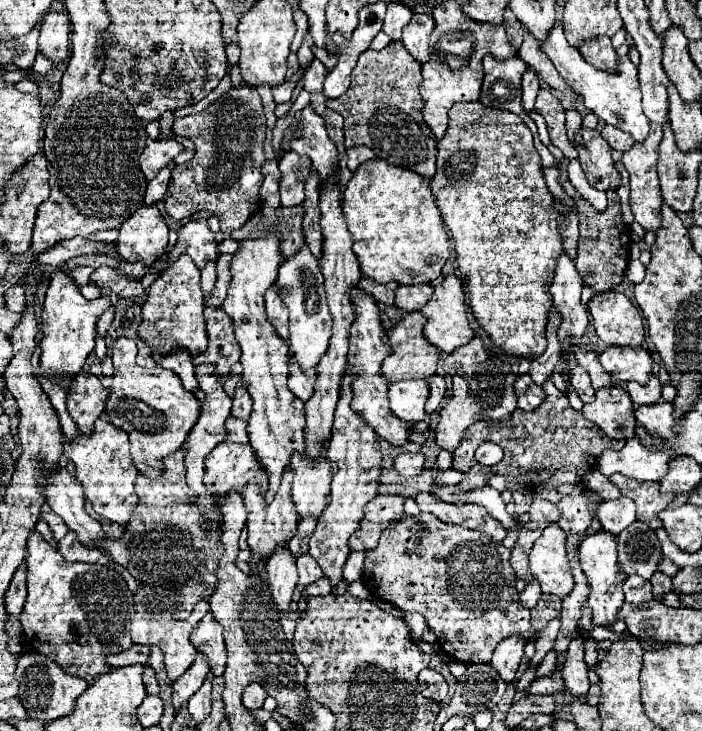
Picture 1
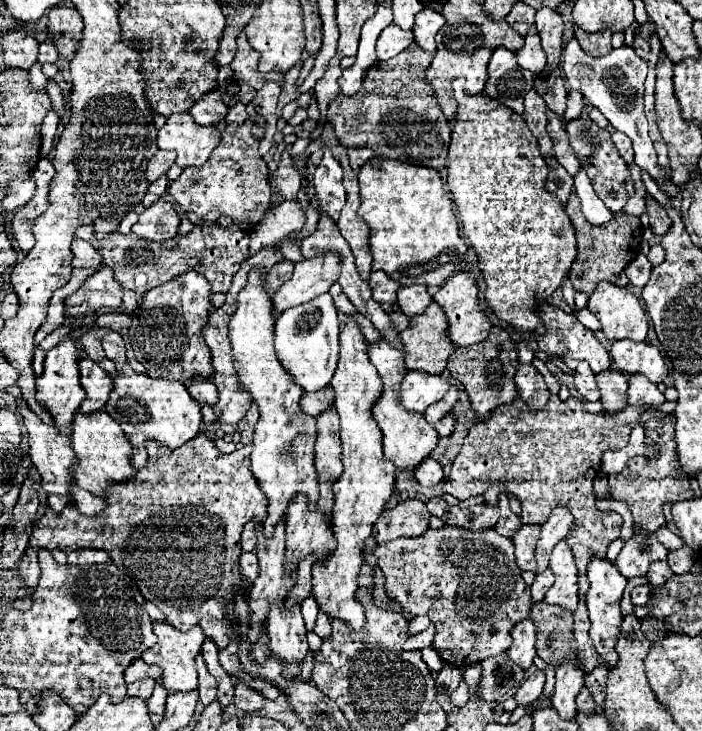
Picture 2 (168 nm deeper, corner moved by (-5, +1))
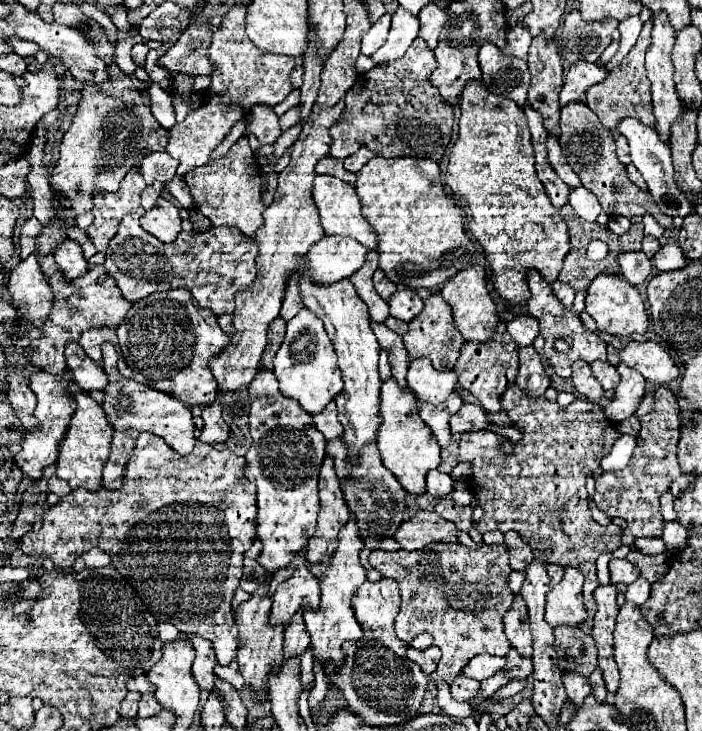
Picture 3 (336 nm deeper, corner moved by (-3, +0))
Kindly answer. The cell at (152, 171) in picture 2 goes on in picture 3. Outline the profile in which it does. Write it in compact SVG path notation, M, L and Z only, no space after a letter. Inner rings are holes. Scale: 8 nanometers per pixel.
M153 152L139 166L147 184L153 184L155 180L159 182L171 180L175 176L175 168L177 160L173 160L173 156L169 156L167 152Z

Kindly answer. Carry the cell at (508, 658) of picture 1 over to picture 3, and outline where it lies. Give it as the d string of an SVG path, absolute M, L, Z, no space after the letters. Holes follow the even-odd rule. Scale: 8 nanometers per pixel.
M517 594L511 610L503 618L505 624L505 634L511 642L511 646L525 658L531 658L533 648L531 648L531 630L529 630L529 620L527 620L527 610L523 598Z

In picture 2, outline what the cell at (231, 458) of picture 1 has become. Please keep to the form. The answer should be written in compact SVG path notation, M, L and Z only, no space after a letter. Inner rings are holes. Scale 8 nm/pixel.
M201 433L195 439L187 441L187 445L181 445L181 449L169 449L167 445L161 445L157 441L147 441L145 449L147 465L135 473L133 481L129 479L119 485L111 485L111 489L105 491L103 501L107 503L107 509L103 509L99 515L83 515L77 509L75 501L69 501L61 513L47 509L39 523L33 527L33 537L27 545L27 549L31 551L21 557L19 575L27 587L35 587L39 583L39 549L61 549L65 553L75 549L103 549L109 553L113 563L137 583L141 595L165 613L169 625L179 631L189 631L193 625L199 625L205 637L215 641L219 649L225 649L231 641L223 641L223 637L231 637L233 617L233 611L229 611L227 605L233 603L235 591L241 583L241 533L245 523L255 521L259 513L267 513L267 503L263 501L261 491L257 489L259 485L253 473L249 471L249 455L253 447L245 445L221 457L221 451L215 447L215 443Z

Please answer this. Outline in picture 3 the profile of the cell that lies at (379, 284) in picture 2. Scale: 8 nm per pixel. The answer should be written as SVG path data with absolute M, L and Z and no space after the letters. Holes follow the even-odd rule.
M375 270L375 274L373 274L373 284L375 284L377 294L379 294L385 302L389 302L391 294L395 292L395 284L393 284L393 282L389 282L381 270Z

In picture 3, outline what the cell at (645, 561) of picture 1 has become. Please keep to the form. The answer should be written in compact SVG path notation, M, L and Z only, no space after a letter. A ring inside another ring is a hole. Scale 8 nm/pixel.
M613 558L609 562L609 572L611 572L611 582L613 584L625 584L629 586L633 580L639 578L639 570L637 566L633 566L629 560L625 558Z

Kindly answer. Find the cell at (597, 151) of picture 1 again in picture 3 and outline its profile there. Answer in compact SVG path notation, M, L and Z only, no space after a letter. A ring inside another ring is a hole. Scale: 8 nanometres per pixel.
M571 102L567 106L561 108L561 148L563 154L567 158L567 162L571 164L571 168L579 174L581 184L591 190L597 200L603 206L603 212L607 216L637 216L637 214L653 214L655 220L663 226L663 228L671 228L673 220L669 220L669 216L661 214L661 210L657 210L657 204L653 202L653 196L649 192L641 192L641 188L637 188L625 170L625 164L619 162L617 154L615 154L615 142L613 142L613 134L611 130L603 128L599 118L589 110L587 104L583 102Z

